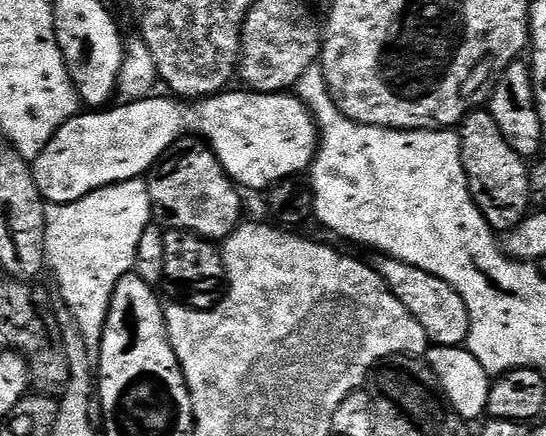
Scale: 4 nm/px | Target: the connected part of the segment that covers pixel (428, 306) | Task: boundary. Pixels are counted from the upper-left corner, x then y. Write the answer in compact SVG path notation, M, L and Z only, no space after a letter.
M380 254L375 258L377 259L374 260L376 273L400 299L402 306L406 306L406 310L410 310L410 314L419 322L422 330L426 330L429 341L433 345L454 347L463 345L467 341L468 311L462 298L451 286L442 282L442 278L434 278L434 274L426 274L426 270L418 270L418 266L410 266L392 256Z

